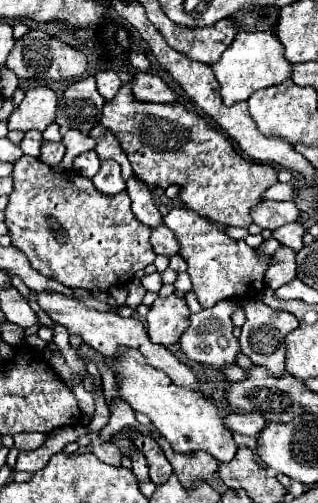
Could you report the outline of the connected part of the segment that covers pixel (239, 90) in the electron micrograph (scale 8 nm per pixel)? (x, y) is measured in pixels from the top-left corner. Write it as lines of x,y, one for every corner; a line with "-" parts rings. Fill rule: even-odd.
240,32
226,48
222,58
210,66
216,80
220,82
222,100
228,106
248,100
260,88
276,86
290,78
290,62
284,58
284,46
272,32

